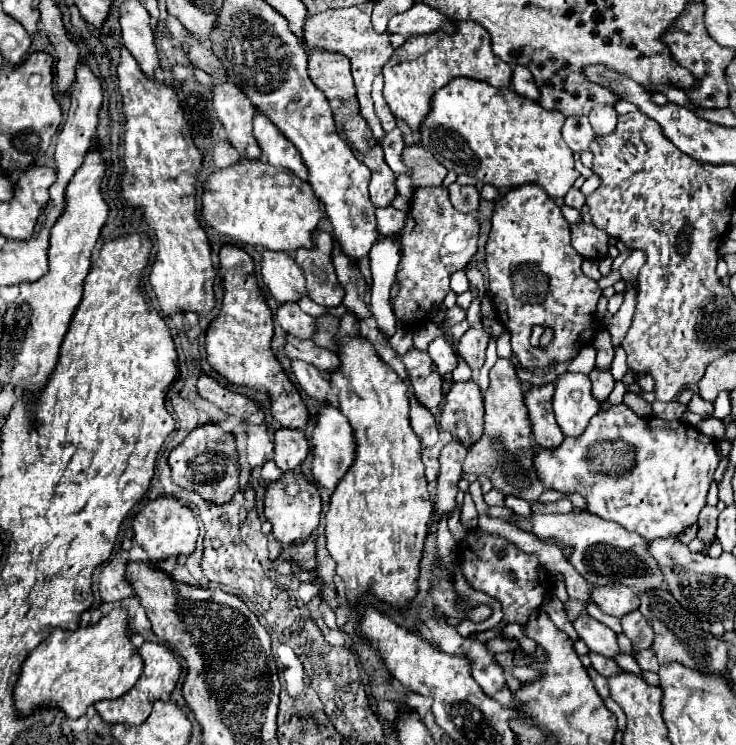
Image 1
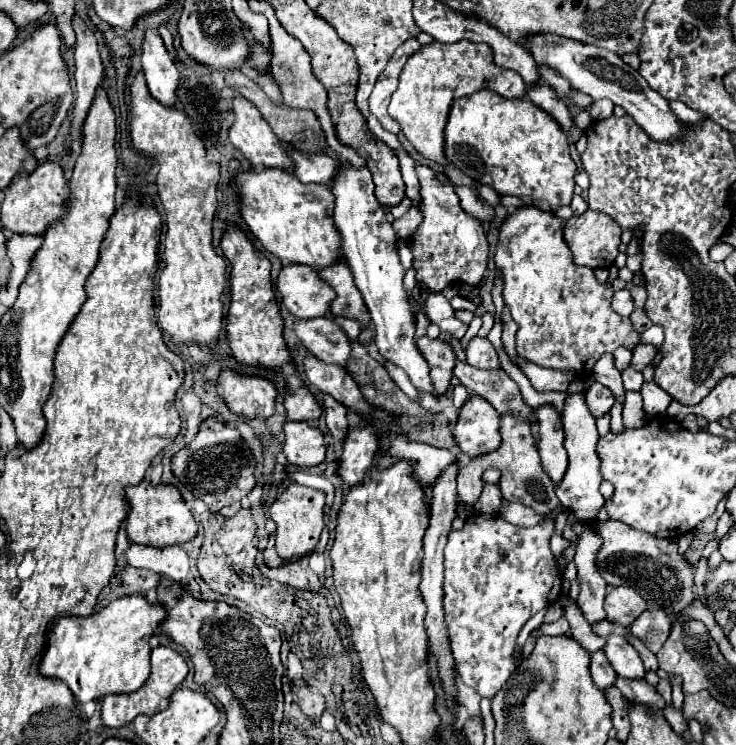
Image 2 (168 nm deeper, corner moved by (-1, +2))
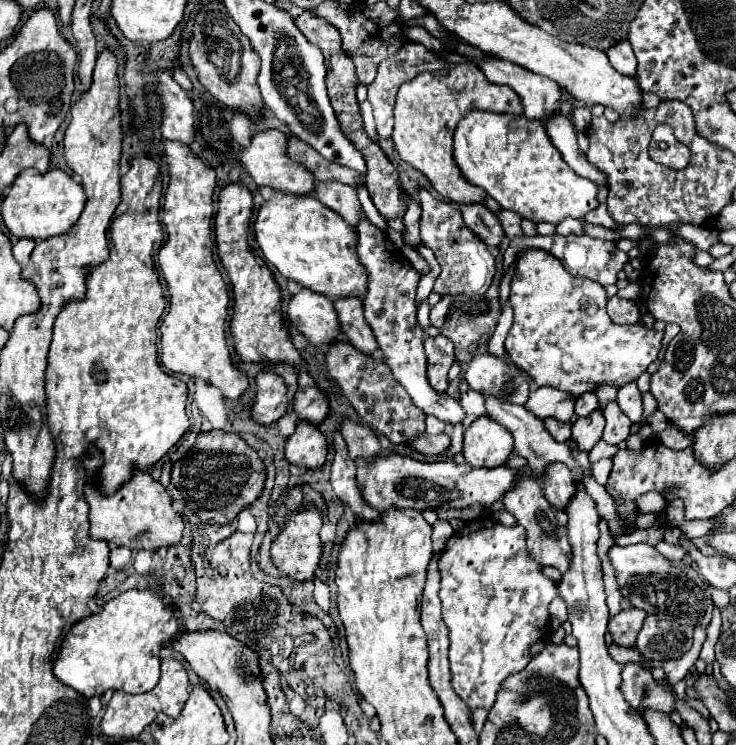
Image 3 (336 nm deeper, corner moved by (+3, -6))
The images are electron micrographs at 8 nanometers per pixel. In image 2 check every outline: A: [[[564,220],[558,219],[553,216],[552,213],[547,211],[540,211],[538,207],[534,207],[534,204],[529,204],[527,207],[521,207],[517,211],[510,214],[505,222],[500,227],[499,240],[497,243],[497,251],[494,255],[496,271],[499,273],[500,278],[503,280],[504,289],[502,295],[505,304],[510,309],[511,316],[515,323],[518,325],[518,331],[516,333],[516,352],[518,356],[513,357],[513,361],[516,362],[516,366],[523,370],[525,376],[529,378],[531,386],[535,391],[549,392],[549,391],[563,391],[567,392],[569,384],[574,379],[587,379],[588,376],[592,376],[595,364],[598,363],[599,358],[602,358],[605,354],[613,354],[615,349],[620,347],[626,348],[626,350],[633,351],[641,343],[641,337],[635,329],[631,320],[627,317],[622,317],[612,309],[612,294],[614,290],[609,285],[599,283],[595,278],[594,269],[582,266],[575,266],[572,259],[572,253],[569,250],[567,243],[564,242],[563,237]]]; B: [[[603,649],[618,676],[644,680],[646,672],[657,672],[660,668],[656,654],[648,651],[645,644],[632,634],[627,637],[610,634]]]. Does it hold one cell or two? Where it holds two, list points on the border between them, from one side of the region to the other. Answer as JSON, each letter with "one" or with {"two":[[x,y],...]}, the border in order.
{"A":{"two":[[518,356],[523,356],[540,367],[569,371],[574,378]]},"B":{"two":[[627,637],[628,642],[638,652],[646,671]]}}

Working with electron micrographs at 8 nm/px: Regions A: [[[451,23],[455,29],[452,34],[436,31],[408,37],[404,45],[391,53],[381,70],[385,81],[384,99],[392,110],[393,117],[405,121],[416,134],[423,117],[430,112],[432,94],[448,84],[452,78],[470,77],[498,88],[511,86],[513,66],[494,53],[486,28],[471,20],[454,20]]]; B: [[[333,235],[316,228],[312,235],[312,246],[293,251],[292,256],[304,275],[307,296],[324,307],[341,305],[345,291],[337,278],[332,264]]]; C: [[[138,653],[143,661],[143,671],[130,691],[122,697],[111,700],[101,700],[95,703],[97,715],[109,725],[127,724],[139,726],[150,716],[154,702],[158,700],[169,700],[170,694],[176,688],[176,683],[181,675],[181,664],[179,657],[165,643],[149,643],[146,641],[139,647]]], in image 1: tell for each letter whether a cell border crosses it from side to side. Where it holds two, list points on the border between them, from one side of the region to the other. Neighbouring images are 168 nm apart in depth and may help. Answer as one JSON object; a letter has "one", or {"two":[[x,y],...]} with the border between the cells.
{"A":"one","B":"one","C":"one"}

